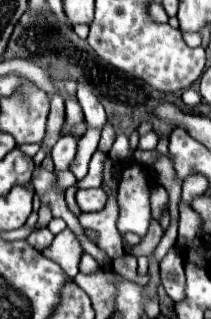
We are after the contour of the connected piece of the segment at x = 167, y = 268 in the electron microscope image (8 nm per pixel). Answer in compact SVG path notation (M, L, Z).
M172 248L166 258L160 262L160 278L162 278L162 284L168 292L168 296L174 300L174 302L180 302L184 300L186 296L186 276L184 276L184 262L182 262L182 256L176 248Z

